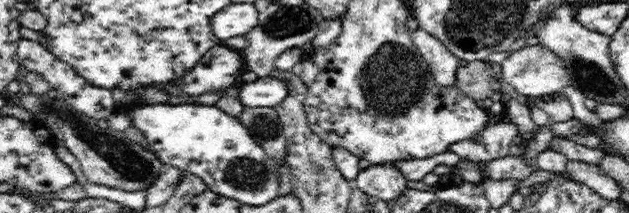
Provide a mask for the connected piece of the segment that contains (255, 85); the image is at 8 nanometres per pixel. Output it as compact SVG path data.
M246 77L239 82L240 94L237 96L243 106L252 108L268 107L274 108L276 104L280 104L284 100L284 96L288 96L289 84L279 80L278 78L265 77L251 81Z

